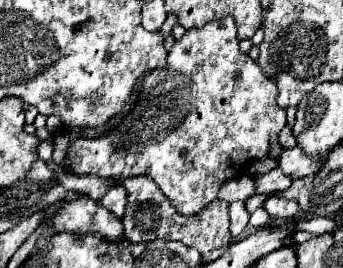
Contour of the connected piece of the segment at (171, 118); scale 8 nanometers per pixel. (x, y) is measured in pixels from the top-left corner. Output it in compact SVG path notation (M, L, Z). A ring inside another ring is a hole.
M222 18L222 20L214 20L202 28L192 28L184 34L182 40L178 40L172 50L168 52L168 62L164 68L158 68L154 72L150 72L142 84L140 84L140 92L138 92L138 98L132 106L132 110L126 114L126 120L122 120L122 124L108 132L106 136L100 136L100 138L92 138L92 140L76 140L74 146L70 148L68 156L66 156L66 166L72 168L74 174L78 176L88 176L88 174L96 174L96 176L102 176L102 178L128 178L128 176L150 176L158 188L166 194L166 198L172 202L172 206L180 212L180 214L186 214L186 216L192 216L196 214L198 210L202 210L208 202L212 202L218 194L218 188L222 186L222 182L226 182L228 178L236 176L236 174L242 174L246 164L248 162L254 162L254 160L260 160L268 154L268 144L270 144L270 136L272 134L278 134L282 128L286 126L286 112L276 106L276 86L274 82L270 82L270 78L258 68L258 64L248 56L248 54L240 54L240 48L238 48L238 36L236 36L236 26L234 26L234 20L232 18Z

